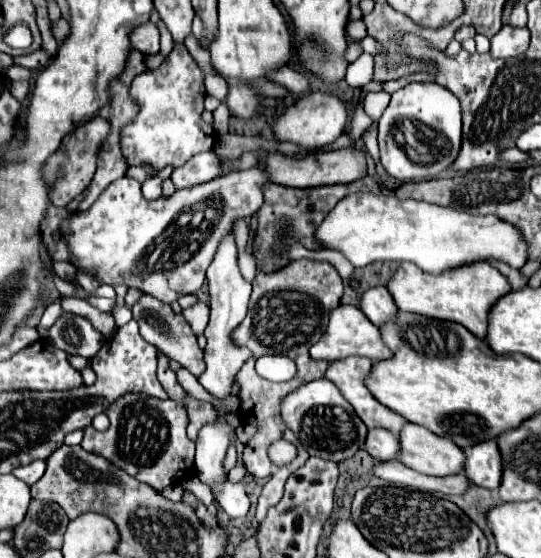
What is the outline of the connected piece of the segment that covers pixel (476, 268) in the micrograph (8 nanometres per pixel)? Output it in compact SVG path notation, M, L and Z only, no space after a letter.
M478 260L470 264L462 264L456 268L448 268L440 274L430 274L418 270L412 262L402 262L394 276L386 284L388 292L392 294L396 306L404 312L414 312L422 316L432 316L438 320L450 320L466 326L474 336L486 336L486 314L490 306L510 290L506 278L492 268L488 262Z

